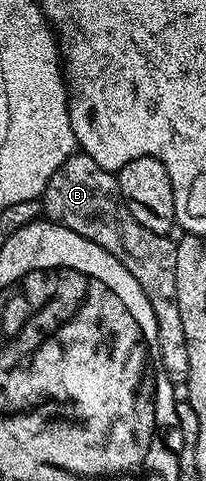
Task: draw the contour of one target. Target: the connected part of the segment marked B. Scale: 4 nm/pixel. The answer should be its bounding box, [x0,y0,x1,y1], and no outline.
[43,151,189,383]

